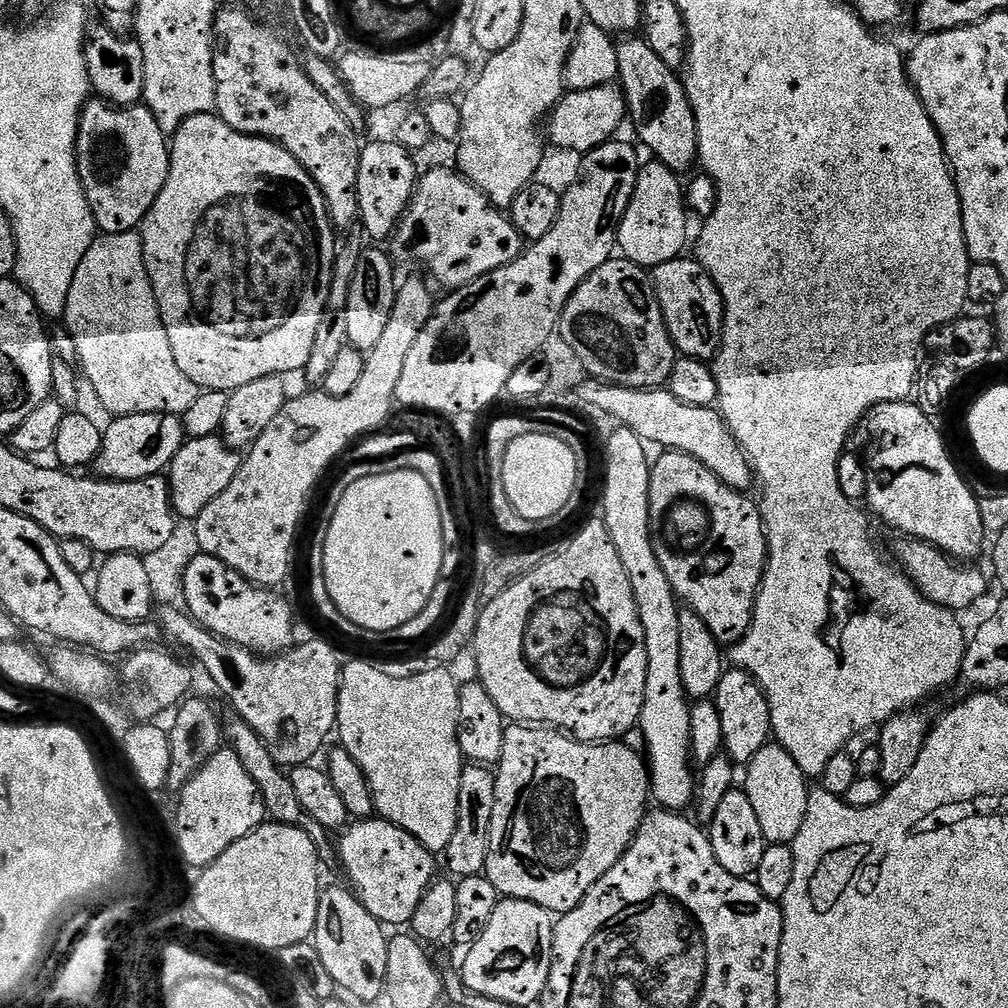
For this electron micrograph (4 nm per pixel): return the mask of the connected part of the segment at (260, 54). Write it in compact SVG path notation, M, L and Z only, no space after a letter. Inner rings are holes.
M228 8L216 13L216 49L214 82L216 111L235 132L260 136L281 144L322 190L328 216L337 230L357 227L358 166L362 147L361 133L355 132L334 110L334 102L306 78L301 57L275 32L259 24L251 11ZM249 12L249 13L248 13ZM361 139L361 140L360 140Z

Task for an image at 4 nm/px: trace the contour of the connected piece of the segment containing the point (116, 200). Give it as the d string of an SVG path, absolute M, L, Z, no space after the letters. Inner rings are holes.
M89 99L84 106L78 126L76 165L88 205L96 219L97 229L101 233L135 232L143 225L158 194L162 194L162 186L166 186L166 178L170 174L171 157L169 137L158 126L149 108L143 106L117 108L106 100Z

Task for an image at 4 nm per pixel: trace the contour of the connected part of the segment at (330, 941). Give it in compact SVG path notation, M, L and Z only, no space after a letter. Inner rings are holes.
M325 887L320 893L314 943L337 989L353 1001L376 1000L385 995L388 986L388 942L381 924L362 906L362 902L347 887Z

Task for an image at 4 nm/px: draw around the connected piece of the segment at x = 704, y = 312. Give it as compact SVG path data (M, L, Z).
M684 259L662 262L662 266L651 269L650 279L677 353L684 358L708 362L720 351L720 339L724 333L724 303L718 286L699 260Z

